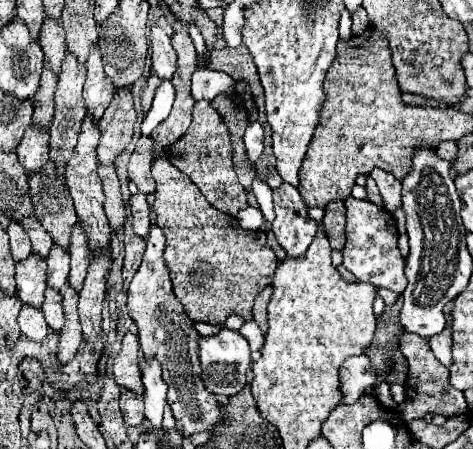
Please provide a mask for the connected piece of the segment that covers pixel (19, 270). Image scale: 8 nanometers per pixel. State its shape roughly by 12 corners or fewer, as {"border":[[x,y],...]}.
{"border":[[32,253],[16,263],[22,303],[42,307],[46,261]]}

